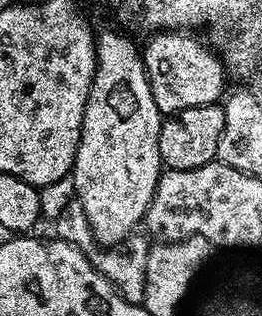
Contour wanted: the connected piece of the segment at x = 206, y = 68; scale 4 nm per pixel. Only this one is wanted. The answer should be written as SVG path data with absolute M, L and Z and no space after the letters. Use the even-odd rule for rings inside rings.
M187 29L160 31L142 44L143 64L160 116L175 115L181 109L219 103L224 98L225 68L222 58L206 42L194 39Z

